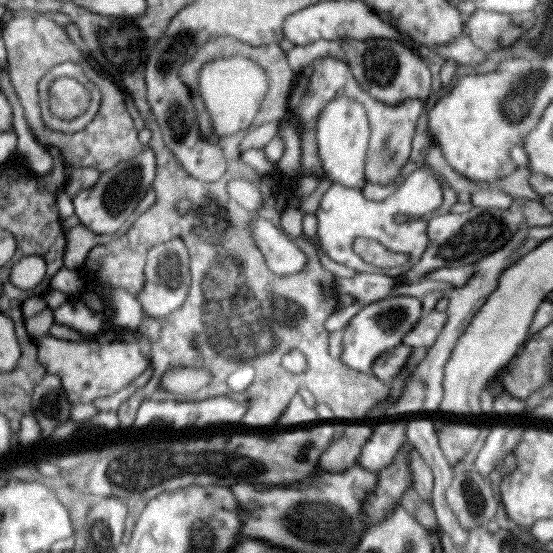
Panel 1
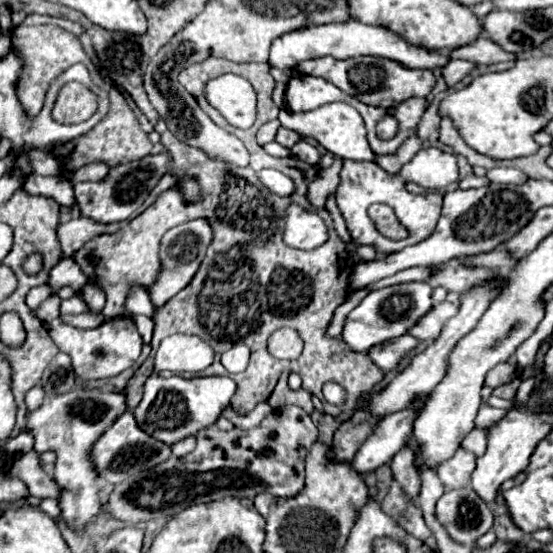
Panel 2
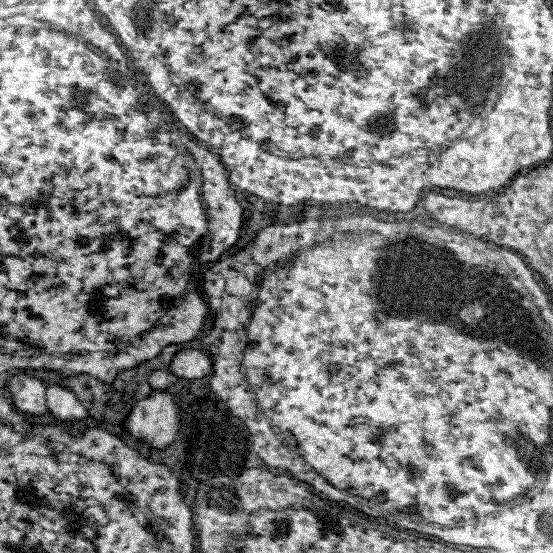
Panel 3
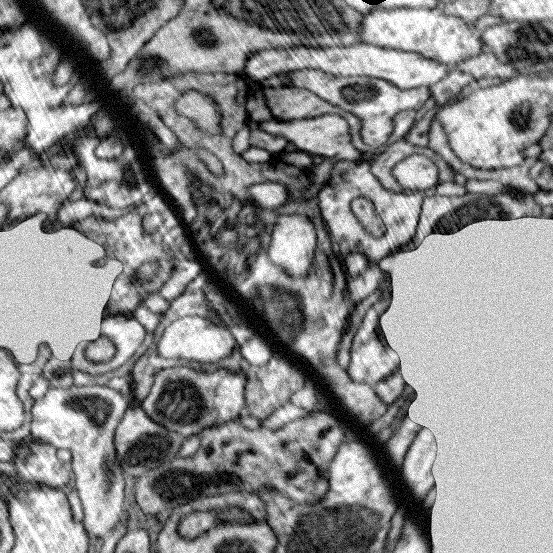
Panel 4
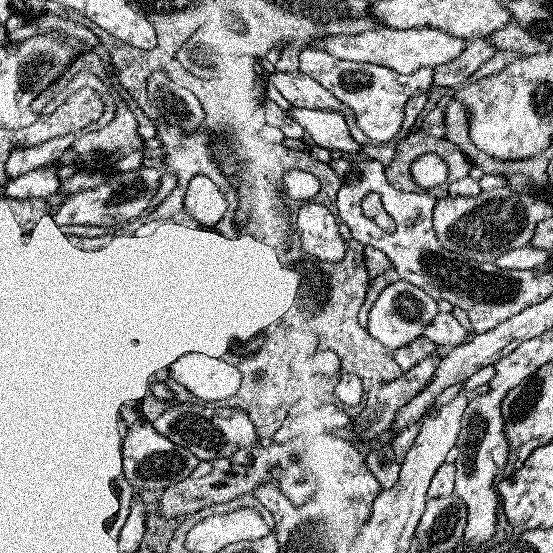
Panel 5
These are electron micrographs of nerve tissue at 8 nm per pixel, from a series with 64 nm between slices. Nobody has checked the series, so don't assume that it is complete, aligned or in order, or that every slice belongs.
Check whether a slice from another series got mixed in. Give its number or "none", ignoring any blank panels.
3

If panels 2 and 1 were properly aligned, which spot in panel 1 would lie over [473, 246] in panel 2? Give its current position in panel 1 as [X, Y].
[460, 265]

